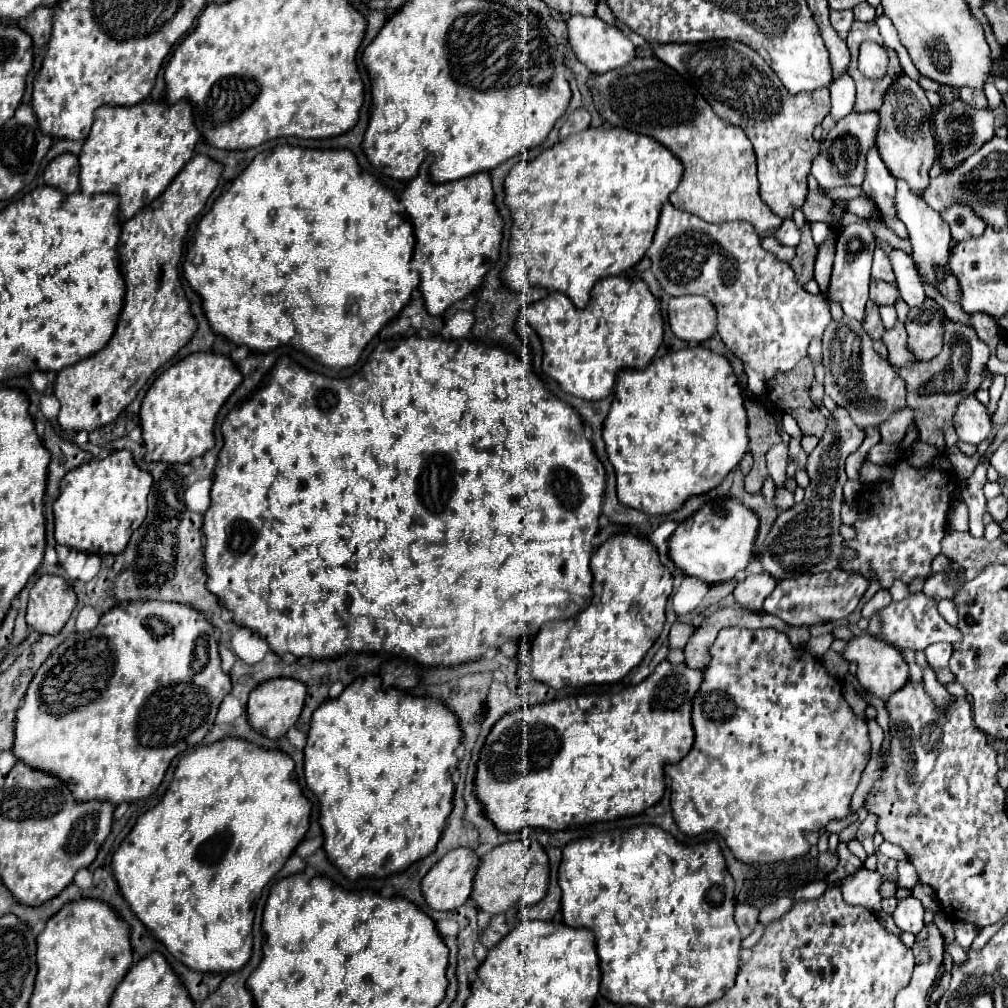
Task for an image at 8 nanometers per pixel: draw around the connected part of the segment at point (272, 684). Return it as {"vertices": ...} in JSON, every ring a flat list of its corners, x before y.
{"vertices":[[269,679,255,687,249,695,247,703,247,721,249,725,267,739,279,739,283,737,299,719,299,713,303,709,307,687,297,679]]}

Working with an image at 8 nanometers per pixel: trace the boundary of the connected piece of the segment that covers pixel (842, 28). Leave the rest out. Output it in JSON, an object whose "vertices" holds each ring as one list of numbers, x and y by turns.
{"vertices":[[829,11,829,19,831,19,831,25,837,31,837,35,841,39,847,39,849,27,853,23,853,13,851,11]]}

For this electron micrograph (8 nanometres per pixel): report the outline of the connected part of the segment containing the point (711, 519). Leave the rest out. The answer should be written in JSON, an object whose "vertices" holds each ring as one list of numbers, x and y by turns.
{"vertices":[[721,499,721,507,707,503,695,515,681,521,667,541,669,559,689,577,697,577,709,585,723,583,745,569,757,537,759,519,737,499]]}

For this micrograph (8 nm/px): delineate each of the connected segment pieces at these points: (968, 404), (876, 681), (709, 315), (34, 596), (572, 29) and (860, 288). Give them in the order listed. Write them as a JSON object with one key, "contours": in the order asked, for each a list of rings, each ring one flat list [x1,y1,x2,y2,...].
{"contours":[[[967,395,959,401,953,415,953,425,959,439,973,445,979,445,991,433,991,419,987,409,975,399,975,395]],[[855,635,847,641,845,649,843,649,843,659,847,659,849,663,855,661,857,663,857,681,861,683,861,687,879,697,881,701,887,701,895,691,899,691,907,681,909,681,909,667,901,655,901,651,897,651,893,645,871,637,871,635]],[[697,295,671,297,667,317,671,331,691,345,709,339,715,333,717,325,715,307,709,303,709,299]],[[41,575,29,593,27,625,37,633,57,635,77,605,73,587,59,575]],[[571,15,565,23,567,23,567,33,569,33,569,43,573,47,573,53,591,73,605,73,623,67,635,59,635,47,619,27,607,25,595,15,593,17]],[[867,221,851,223,837,237,837,255,835,255,835,267,829,285,829,301,839,301,843,305,845,315,857,321,863,321,865,303,869,299,869,277,871,277,869,273,871,273,873,249,875,249,875,237]]]}

